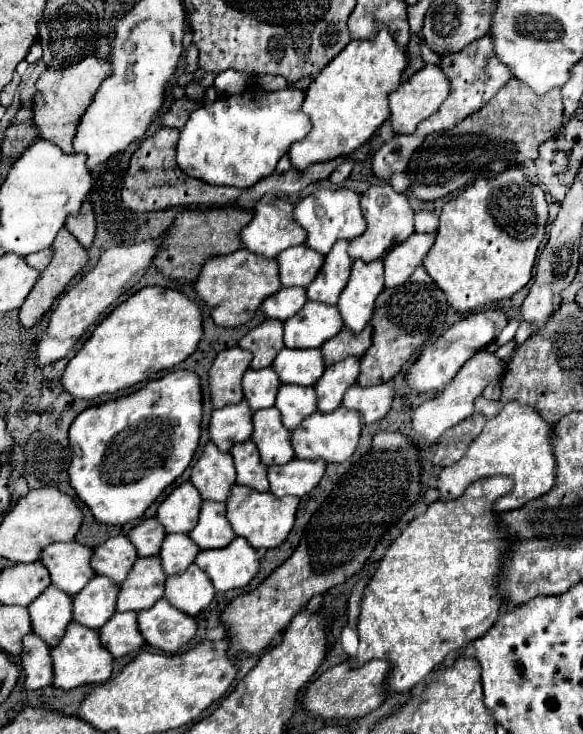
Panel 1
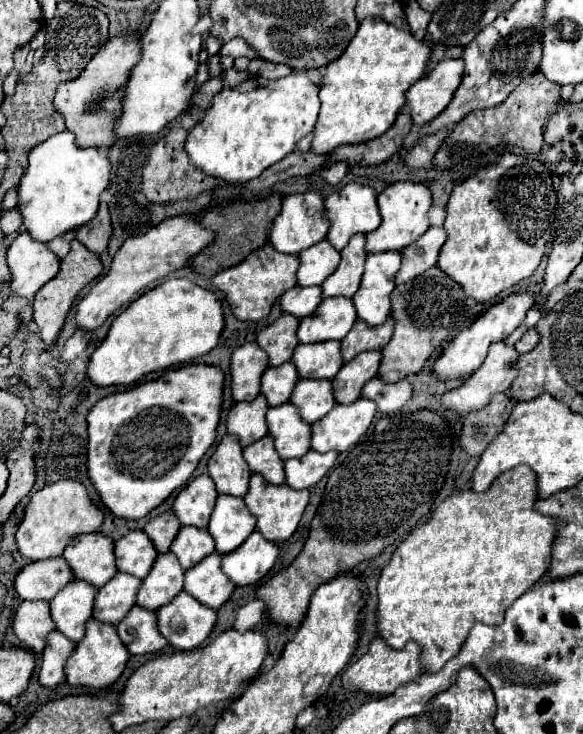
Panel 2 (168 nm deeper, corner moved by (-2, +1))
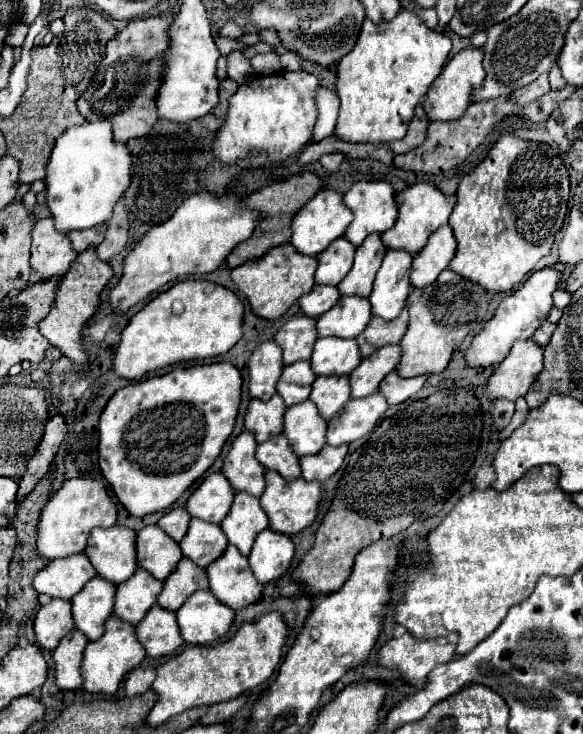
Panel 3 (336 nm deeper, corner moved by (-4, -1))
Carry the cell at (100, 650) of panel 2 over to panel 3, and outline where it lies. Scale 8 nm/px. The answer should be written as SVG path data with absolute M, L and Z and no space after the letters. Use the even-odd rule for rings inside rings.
M109 617L105 621L105 633L101 639L91 641L83 655L81 665L81 677L83 677L83 689L91 693L107 693L113 695L119 689L119 683L123 677L135 669L145 659L145 649L135 639L135 627L131 623L119 621L117 617Z

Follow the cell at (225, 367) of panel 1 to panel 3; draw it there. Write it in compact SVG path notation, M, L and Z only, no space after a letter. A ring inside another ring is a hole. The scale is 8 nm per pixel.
M273 341L259 343L251 357L249 357L249 395L255 399L265 397L267 401L275 393L275 383L283 371L281 351L275 347Z

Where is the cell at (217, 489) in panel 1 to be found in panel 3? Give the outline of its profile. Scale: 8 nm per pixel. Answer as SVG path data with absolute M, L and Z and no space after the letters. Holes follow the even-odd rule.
M243 431L231 443L231 449L223 461L223 475L231 483L233 491L245 491L259 497L265 489L265 479L261 473L261 463L255 459L255 439L253 433Z

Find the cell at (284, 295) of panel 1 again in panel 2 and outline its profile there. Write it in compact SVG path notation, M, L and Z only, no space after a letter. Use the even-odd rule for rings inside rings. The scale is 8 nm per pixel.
M293 287L279 299L285 313L291 313L299 319L307 317L309 313L315 313L319 303L323 301L323 289L321 287Z

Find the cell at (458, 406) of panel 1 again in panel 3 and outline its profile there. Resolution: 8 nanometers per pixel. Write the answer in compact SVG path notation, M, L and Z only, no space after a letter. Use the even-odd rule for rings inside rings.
M515 341L509 355L495 367L493 375L487 379L489 399L509 399L515 401L523 397L531 387L533 379L541 373L543 349L527 341Z

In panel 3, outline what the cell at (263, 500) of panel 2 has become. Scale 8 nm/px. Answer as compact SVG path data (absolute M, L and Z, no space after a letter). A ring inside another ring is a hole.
M267 471L265 473L265 491L259 497L263 511L269 517L269 529L275 533L283 533L283 535L293 535L299 533L301 529L309 527L317 515L317 505L321 501L321 483L305 483L301 477L295 481L295 491L293 491L293 483L285 483L285 479L281 479L277 475L277 471Z

